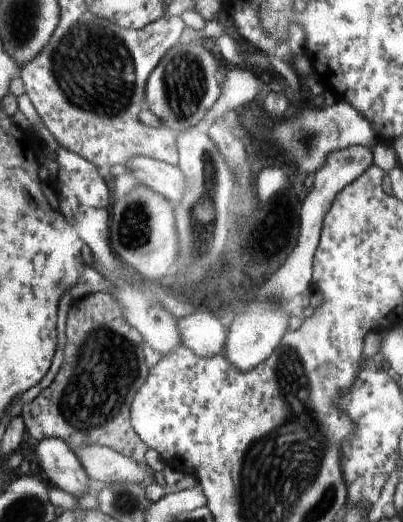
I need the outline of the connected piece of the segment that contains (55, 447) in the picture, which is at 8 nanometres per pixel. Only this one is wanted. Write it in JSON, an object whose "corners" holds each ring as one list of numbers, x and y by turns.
{"corners":[[46,438,40,440,34,449,35,467,44,470,55,487,61,488,75,498,83,498,94,493,81,462,75,458,73,450,64,440]]}

